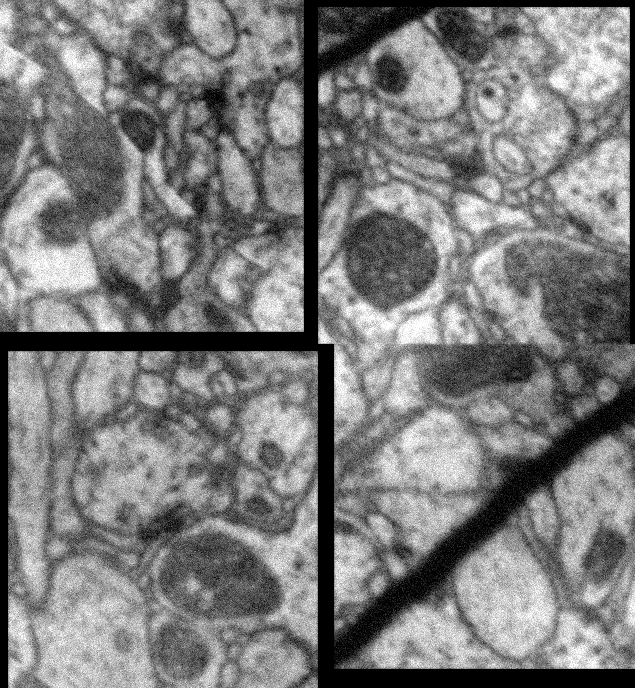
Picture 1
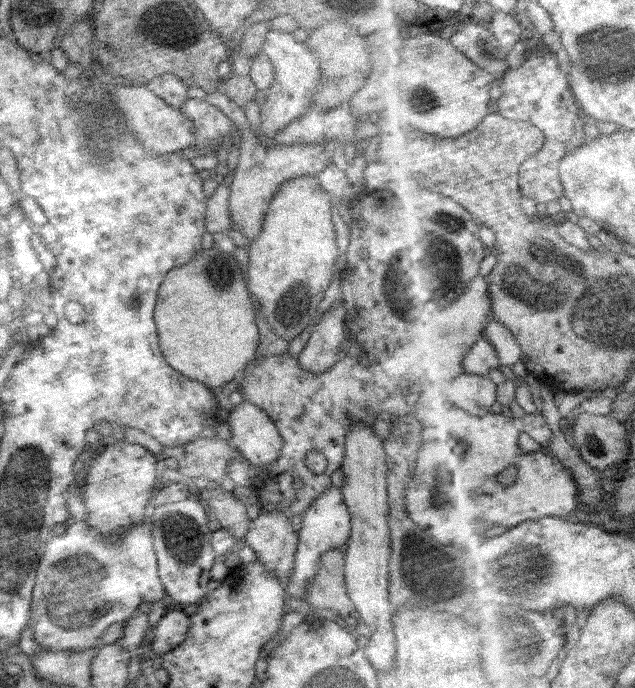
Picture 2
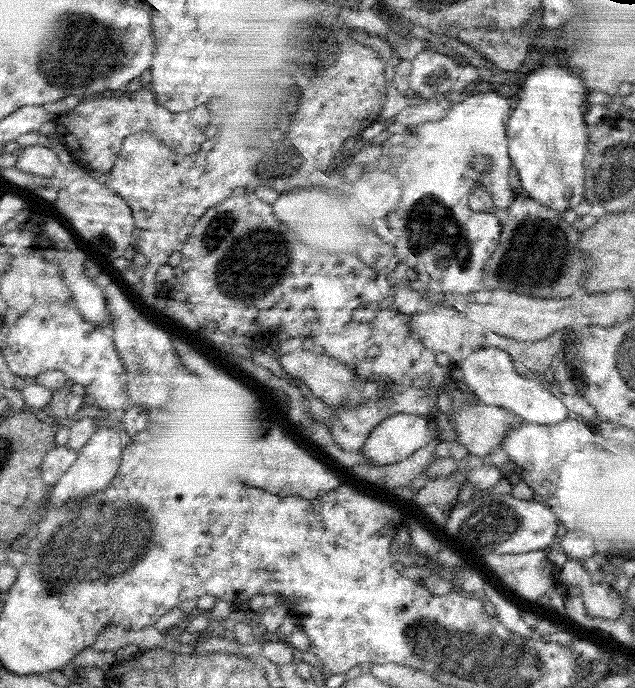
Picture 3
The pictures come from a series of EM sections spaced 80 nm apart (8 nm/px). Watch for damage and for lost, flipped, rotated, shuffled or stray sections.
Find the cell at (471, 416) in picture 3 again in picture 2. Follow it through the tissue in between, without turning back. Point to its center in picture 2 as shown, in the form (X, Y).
(275, 540)

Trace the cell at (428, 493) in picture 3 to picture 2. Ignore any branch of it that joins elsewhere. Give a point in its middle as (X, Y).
(229, 512)

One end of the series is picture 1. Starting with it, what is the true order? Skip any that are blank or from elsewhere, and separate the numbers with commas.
1, 2, 3

